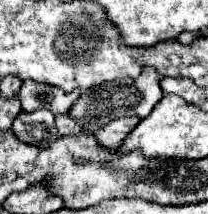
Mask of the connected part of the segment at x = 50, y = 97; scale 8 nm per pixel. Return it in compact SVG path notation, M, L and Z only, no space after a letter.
M26 79L20 87L18 99L22 105L22 111L34 111L34 109L50 109L54 115L68 113L70 105L80 97L80 91L66 93L58 87L46 85L46 83L36 83Z

